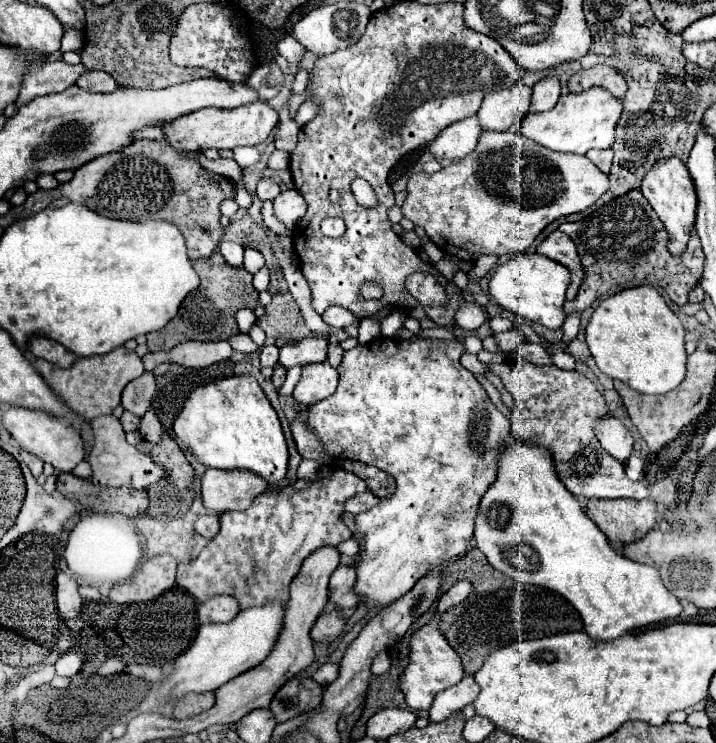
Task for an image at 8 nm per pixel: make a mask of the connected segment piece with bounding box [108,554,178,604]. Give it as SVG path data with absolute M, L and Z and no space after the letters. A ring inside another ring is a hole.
M168 554L150 558L142 564L142 568L120 586L114 586L108 594L112 602L118 604L132 604L132 602L146 602L158 598L162 592L170 590L176 582L176 560Z

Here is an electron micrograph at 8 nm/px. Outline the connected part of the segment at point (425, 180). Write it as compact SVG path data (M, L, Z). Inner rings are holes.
M506 130L506 132L484 132L478 140L478 146L474 152L470 152L468 156L464 156L458 162L452 162L450 166L442 168L440 172L434 174L426 174L426 172L418 172L408 180L408 198L402 204L402 214L414 222L414 226L420 226L426 230L426 234L430 236L430 240L446 254L458 256L460 260L468 260L468 262L476 262L478 256L482 254L494 254L494 256L514 256L524 252L534 238L554 220L568 216L568 214L576 214L576 212L584 212L588 206L592 206L604 192L608 190L608 176L602 174L586 156L572 156L572 154L560 154L560 152L550 152L548 148L540 148L536 142L524 138L522 134L518 134L516 130Z

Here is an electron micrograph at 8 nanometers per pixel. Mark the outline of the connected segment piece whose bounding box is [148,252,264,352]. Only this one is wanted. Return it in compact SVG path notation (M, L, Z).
M214 252L214 256L208 260L196 260L194 270L200 276L200 288L184 300L176 318L172 318L166 324L166 328L162 328L160 332L148 334L150 352L160 352L160 350L168 352L174 346L188 342L188 340L198 340L198 342L228 340L230 336L238 334L238 324L234 316L240 308L254 310L256 318L264 314L264 306L258 302L258 290L252 284L252 274L244 268L234 268L226 264L220 252Z

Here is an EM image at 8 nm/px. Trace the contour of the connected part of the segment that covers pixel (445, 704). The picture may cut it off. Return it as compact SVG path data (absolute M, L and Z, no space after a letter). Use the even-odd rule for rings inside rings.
M464 676L462 682L446 688L444 692L440 692L434 698L434 704L430 708L430 720L432 722L444 722L452 714L460 712L464 706L472 704L474 698L478 696L478 692L480 692L480 686L474 682L474 678Z

